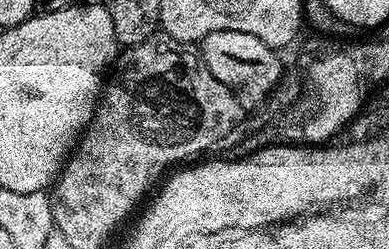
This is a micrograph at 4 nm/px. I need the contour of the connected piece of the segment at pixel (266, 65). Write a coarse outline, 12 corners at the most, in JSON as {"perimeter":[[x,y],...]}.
{"perimeter":[[245,31],[205,35],[201,56],[247,111],[285,72]]}

